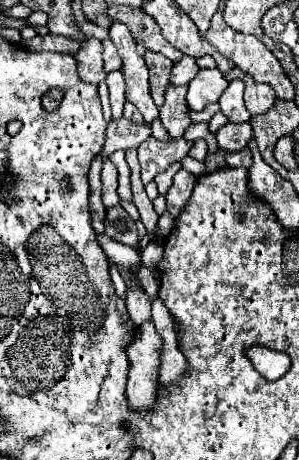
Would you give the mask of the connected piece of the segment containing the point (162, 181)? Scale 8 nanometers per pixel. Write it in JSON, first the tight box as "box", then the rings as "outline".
{"box":[155,163,181,195],"outline":[[[173,163],[167,171],[163,171],[163,173],[159,173],[159,175],[155,177],[155,183],[157,183],[157,189],[159,189],[159,193],[161,193],[161,195],[165,195],[165,193],[167,193],[167,189],[171,187],[173,175],[175,175],[179,169],[181,169],[181,163]]]}

